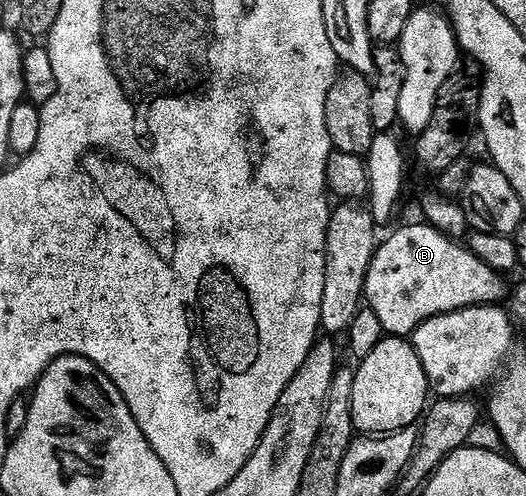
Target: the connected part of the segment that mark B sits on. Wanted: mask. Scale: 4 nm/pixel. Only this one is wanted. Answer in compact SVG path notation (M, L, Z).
M421 225L402 226L387 242L385 239L374 251L374 259L366 277L365 305L372 312L376 312L383 331L396 338L413 335L420 323L432 320L441 314L451 314L473 306L493 306L501 303L508 294L508 286L502 283L505 282L503 275L488 268L488 264L476 260L476 256L469 248L432 225Z

